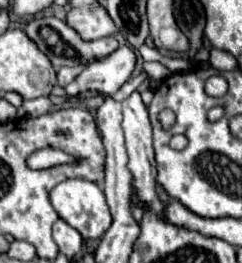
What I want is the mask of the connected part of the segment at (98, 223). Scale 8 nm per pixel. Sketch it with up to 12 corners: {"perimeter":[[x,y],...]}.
{"perimeter":[[86,179],[58,183],[56,213],[86,239],[112,225],[100,185]]}

